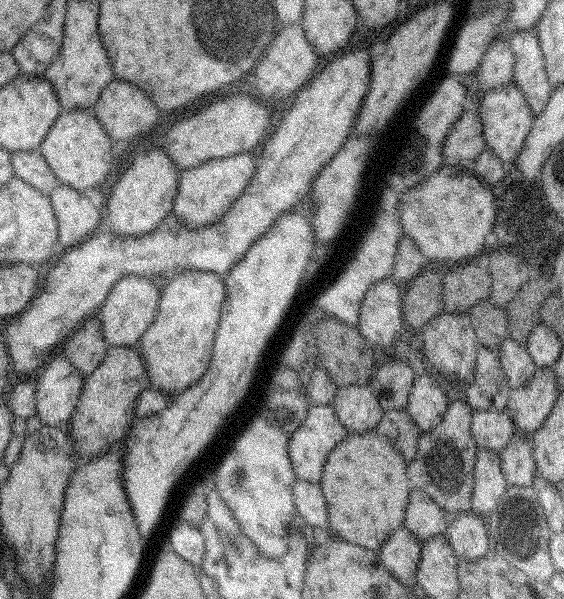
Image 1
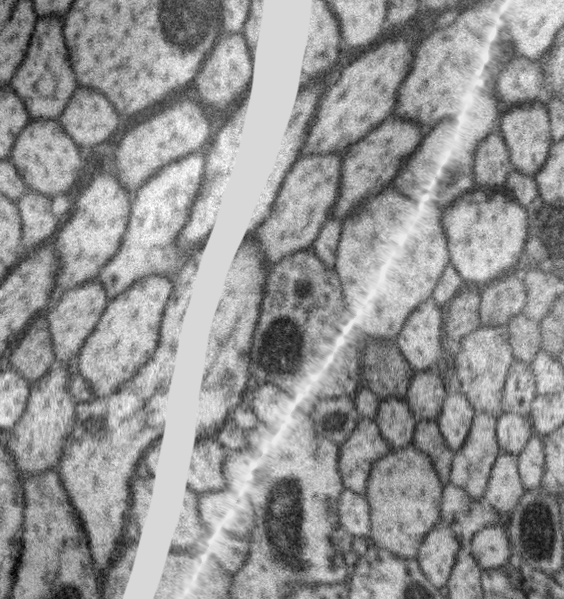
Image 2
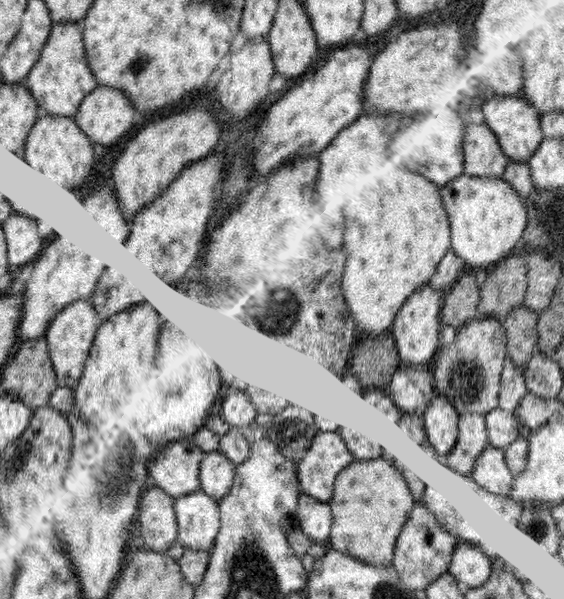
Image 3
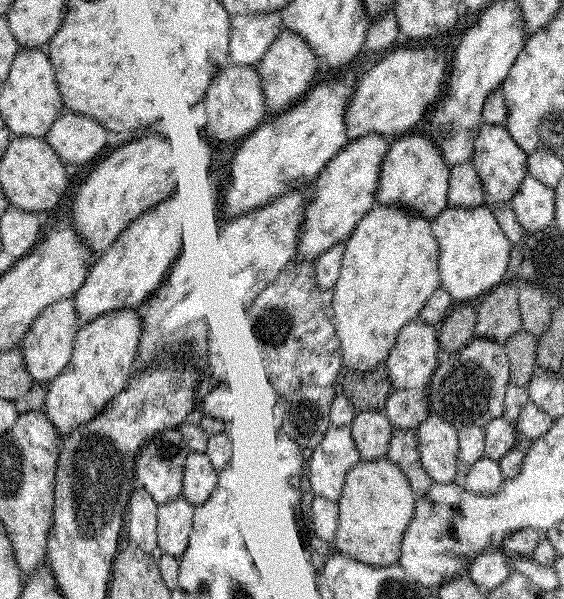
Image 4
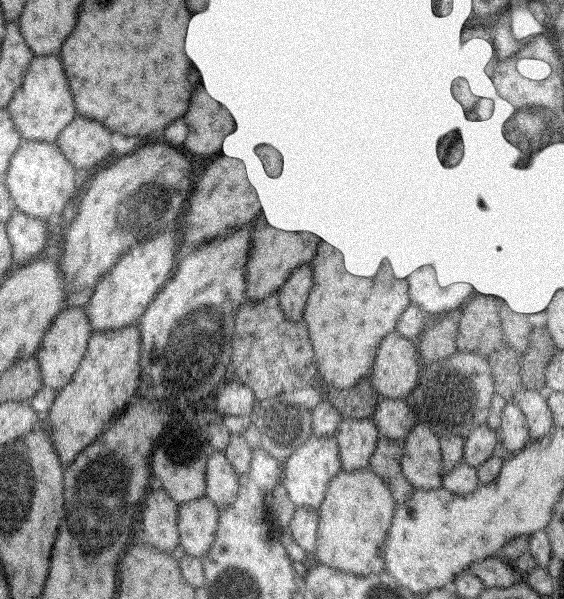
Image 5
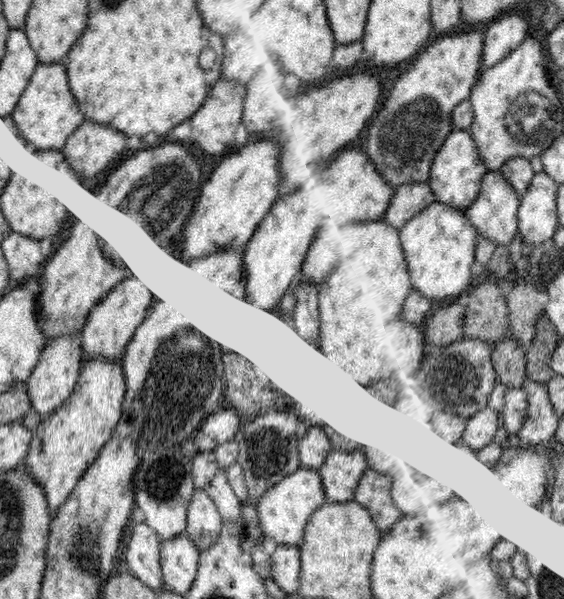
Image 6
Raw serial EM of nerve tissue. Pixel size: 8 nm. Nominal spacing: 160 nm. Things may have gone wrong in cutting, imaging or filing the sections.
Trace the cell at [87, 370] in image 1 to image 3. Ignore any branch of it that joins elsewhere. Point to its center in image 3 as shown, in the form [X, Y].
[32, 376]

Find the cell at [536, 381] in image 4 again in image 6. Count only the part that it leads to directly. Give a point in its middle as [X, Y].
[541, 423]

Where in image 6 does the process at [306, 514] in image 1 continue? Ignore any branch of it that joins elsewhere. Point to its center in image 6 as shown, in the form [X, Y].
[286, 559]

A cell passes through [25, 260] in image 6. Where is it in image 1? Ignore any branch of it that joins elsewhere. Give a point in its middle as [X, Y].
[78, 219]

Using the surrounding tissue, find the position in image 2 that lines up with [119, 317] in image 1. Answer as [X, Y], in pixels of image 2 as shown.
[81, 309]

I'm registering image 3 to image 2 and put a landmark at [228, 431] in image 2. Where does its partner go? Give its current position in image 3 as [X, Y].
[206, 432]

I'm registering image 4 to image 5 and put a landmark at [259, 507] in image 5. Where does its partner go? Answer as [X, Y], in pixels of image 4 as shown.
[232, 514]

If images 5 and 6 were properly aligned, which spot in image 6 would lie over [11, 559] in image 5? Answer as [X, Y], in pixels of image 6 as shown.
[2, 584]

